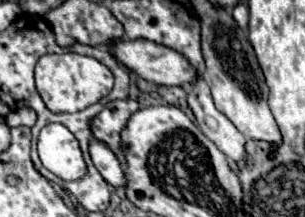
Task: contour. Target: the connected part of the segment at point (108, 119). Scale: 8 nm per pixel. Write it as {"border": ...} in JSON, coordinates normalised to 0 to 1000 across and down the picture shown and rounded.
{"border":[[[374,461],[361,479],[348,479],[348,498],[302,553],[295,599],[302,627],[348,654],[367,700],[387,719],[387,737],[407,765],[407,700],[393,682],[393,608],[400,581],[420,562],[420,544],[452,507],[452,470],[446,461]]]}

